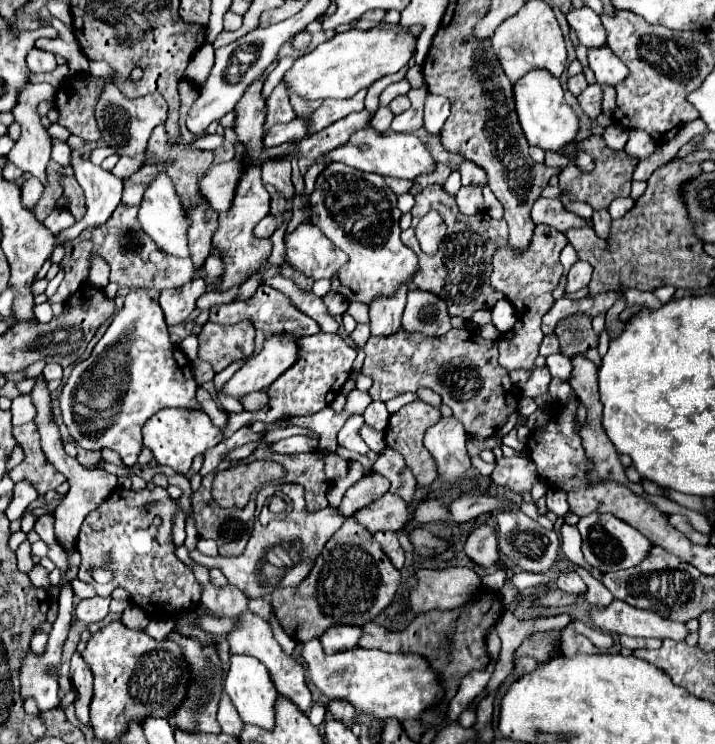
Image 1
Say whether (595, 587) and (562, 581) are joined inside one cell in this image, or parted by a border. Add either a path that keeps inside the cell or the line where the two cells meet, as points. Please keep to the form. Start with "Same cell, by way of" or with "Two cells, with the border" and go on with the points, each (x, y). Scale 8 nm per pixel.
Two cells, with the border (577, 569), (578, 574), (585, 580), (585, 583), (587, 584), (587, 592), (585, 594)

